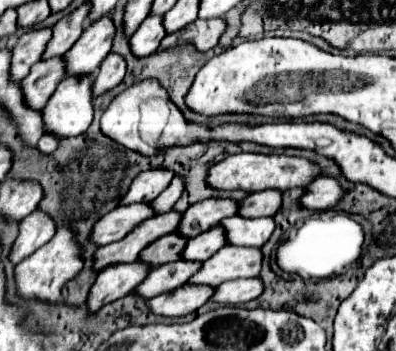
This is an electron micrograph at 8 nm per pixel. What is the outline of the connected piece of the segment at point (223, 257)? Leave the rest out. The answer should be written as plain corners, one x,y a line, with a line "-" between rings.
226,245
214,257
204,261
202,271
190,283
218,287
224,281
240,277
258,277
262,271
262,249

